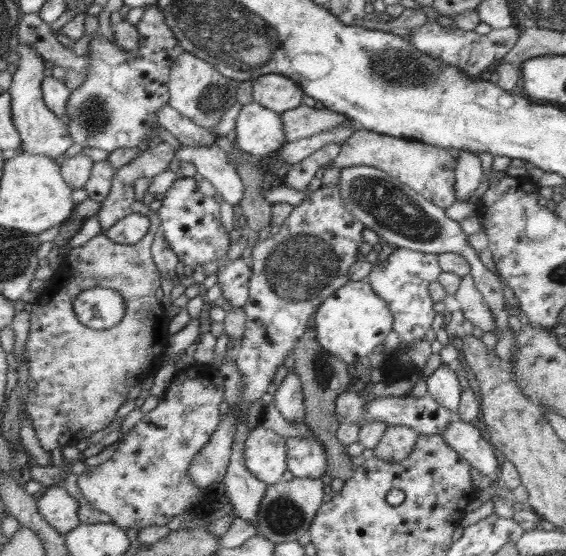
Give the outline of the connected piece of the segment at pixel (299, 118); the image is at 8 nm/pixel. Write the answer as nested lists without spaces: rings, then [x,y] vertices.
[[[306,105],[280,113],[280,119],[284,123],[283,129],[287,142],[308,138],[320,131],[328,130],[330,127],[340,126],[344,122],[348,122],[350,126],[358,127],[343,114],[337,114],[326,108],[316,110],[316,108]]]

